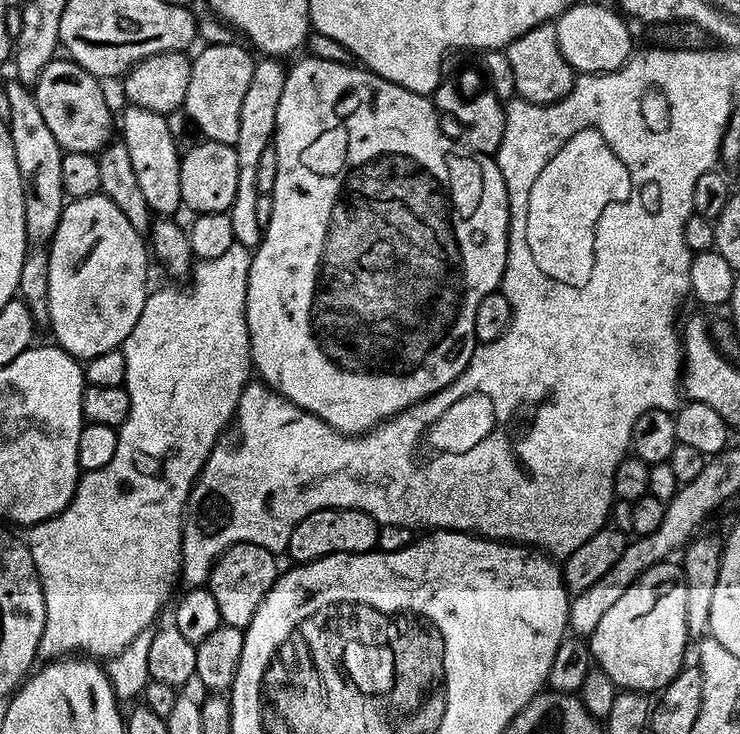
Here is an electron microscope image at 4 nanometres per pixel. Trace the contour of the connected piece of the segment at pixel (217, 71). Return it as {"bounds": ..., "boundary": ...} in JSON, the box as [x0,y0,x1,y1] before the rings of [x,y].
{"bounds":[182,43,254,145],"boundary":[[[243,43],[240,44],[212,44],[194,56],[182,105],[183,111],[188,111],[189,118],[200,127],[201,137],[230,145],[235,145],[238,138],[242,98],[246,94],[246,86],[250,86],[250,74],[254,74],[253,53]]]}

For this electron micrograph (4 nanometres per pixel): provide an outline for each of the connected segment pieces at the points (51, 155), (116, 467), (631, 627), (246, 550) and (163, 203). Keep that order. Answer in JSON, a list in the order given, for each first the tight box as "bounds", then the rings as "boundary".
[{"bounds":[3,78,66,246],"boundary":[[[12,78],[3,88],[10,100],[8,129],[14,142],[14,155],[18,158],[18,174],[22,174],[22,186],[26,194],[26,234],[36,246],[44,246],[51,241],[60,215],[64,213],[66,197],[62,186],[62,158],[64,152],[54,142],[54,134],[46,127],[46,121],[38,111],[35,95],[19,80]]]},{"bounds":[26,243,254,662],"boundary":[[[234,243],[230,246],[230,250],[226,250],[226,254],[222,254],[222,258],[210,258],[209,260],[199,261],[193,267],[190,273],[190,281],[192,285],[189,288],[180,288],[184,286],[172,286],[176,288],[160,288],[149,291],[148,300],[142,306],[142,314],[138,314],[138,322],[134,322],[134,330],[130,330],[130,334],[124,340],[122,345],[122,351],[126,358],[126,378],[124,379],[123,386],[130,394],[130,414],[126,418],[126,422],[118,430],[118,447],[114,449],[114,458],[110,458],[110,462],[106,462],[106,466],[102,466],[98,470],[93,472],[84,472],[81,475],[78,486],[74,490],[74,498],[72,501],[64,507],[56,516],[52,516],[49,520],[43,520],[41,524],[31,525],[27,529],[28,536],[26,535],[26,543],[28,549],[32,552],[32,561],[34,566],[38,570],[40,575],[40,585],[42,586],[42,594],[44,595],[44,601],[46,602],[46,626],[42,630],[42,638],[40,639],[40,650],[38,653],[39,659],[44,662],[51,662],[53,660],[59,660],[69,654],[83,654],[88,658],[111,658],[116,656],[122,650],[126,650],[126,646],[130,646],[130,642],[134,642],[134,638],[138,638],[138,634],[149,631],[157,623],[156,615],[159,614],[163,608],[164,603],[168,599],[173,599],[172,591],[175,590],[176,584],[180,580],[180,563],[182,562],[182,534],[184,533],[184,509],[188,502],[188,495],[192,492],[192,487],[196,484],[198,474],[202,470],[202,466],[206,462],[206,458],[212,453],[212,447],[217,444],[221,439],[220,431],[224,427],[233,423],[236,415],[236,407],[238,406],[238,398],[242,394],[242,390],[248,383],[250,383],[250,377],[254,372],[254,365],[252,362],[252,347],[250,346],[250,338],[248,337],[248,315],[246,314],[246,298],[248,297],[248,275],[250,274],[250,266],[252,265],[253,253],[247,248],[243,248],[241,244]]]},{"bounds":[590,563,690,694],"boundary":[[[672,563],[655,564],[641,574],[630,590],[626,590],[626,594],[622,594],[622,598],[618,598],[610,610],[606,610],[602,622],[598,622],[598,630],[594,630],[590,638],[595,667],[602,669],[615,682],[617,689],[645,694],[659,693],[686,663],[684,651],[690,645],[686,626],[686,582],[681,565]]]},{"bounds":[207,544,278,629],"boundary":[[[231,544],[216,560],[208,575],[207,590],[218,604],[221,625],[246,629],[254,618],[254,610],[274,586],[278,575],[277,553],[257,544]]]},{"bounds":[118,106,182,216],"boundary":[[[135,106],[125,107],[124,121],[119,121],[118,132],[126,150],[130,150],[130,162],[134,165],[134,175],[142,189],[142,195],[151,206],[153,213],[172,216],[182,208],[182,174],[180,173],[181,149],[176,149],[172,137],[169,117],[162,112],[154,112]]]}]

